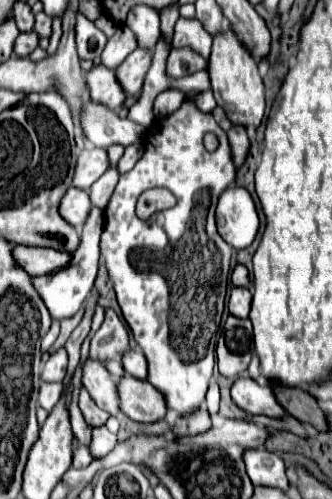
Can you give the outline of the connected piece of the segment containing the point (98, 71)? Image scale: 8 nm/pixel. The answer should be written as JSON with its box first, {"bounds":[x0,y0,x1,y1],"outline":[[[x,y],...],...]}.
{"bounds":[86,64,128,108],"outline":[[[96,64],[88,76],[86,76],[86,84],[90,88],[90,96],[102,104],[106,104],[108,108],[118,108],[124,104],[124,100],[128,98],[128,94],[124,92],[124,88],[120,86],[118,78],[114,76],[114,70]]]}

